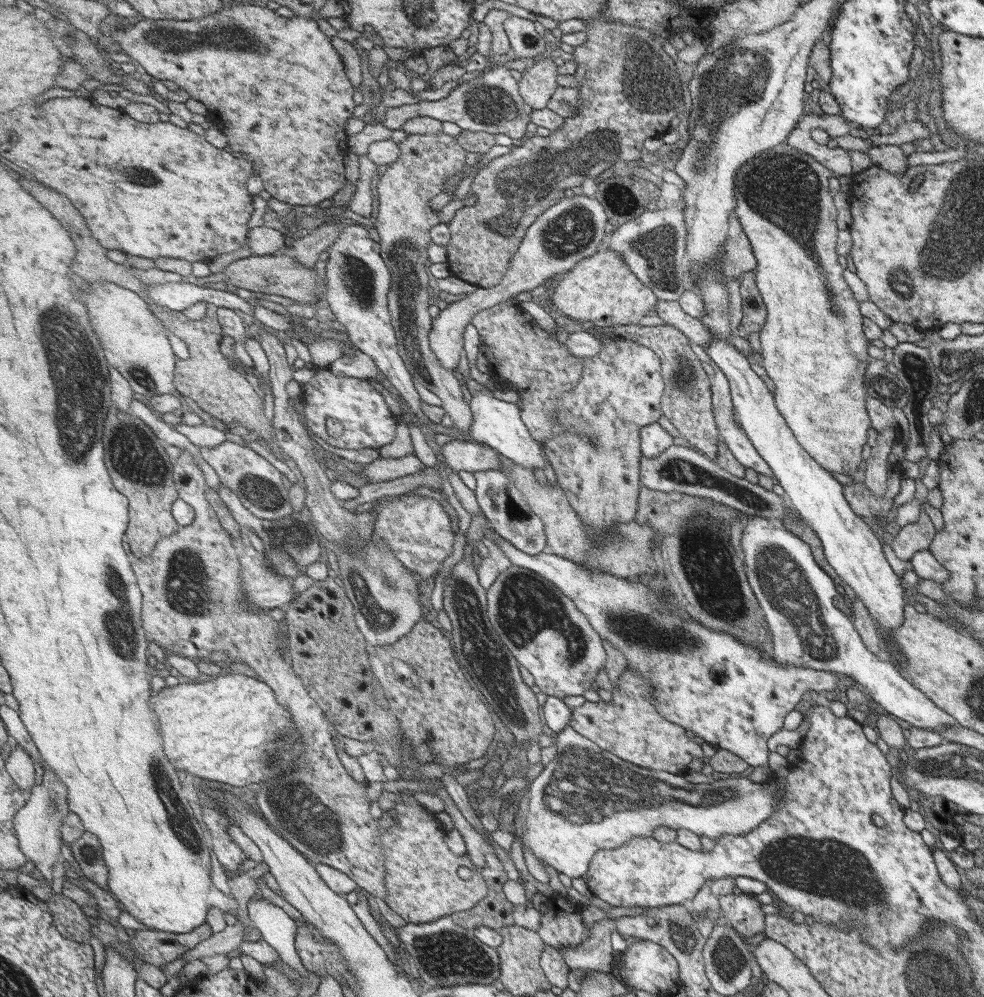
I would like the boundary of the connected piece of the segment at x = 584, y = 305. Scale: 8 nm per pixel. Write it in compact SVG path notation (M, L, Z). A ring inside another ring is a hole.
M602 245L595 254L580 260L563 279L554 285L552 304L556 310L574 320L601 322L604 330L614 325L636 325L649 314L656 295L632 273L614 251Z

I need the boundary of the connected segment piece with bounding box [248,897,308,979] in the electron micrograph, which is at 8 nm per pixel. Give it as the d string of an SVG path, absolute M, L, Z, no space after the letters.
M263 897L250 900L248 914L251 926L256 928L262 938L278 953L281 962L298 973L300 979L307 978L308 971L296 949L297 921L283 908L275 906Z

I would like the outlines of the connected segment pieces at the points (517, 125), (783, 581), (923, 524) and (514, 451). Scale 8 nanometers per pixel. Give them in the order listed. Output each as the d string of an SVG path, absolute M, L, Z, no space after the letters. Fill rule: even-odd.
M496 64L491 70L480 73L478 78L455 83L449 94L438 101L415 100L409 106L388 107L384 113L383 125L391 130L400 129L403 123L415 117L431 117L440 122L455 123L462 130L490 134L504 134L511 139L524 139L526 124L529 122L530 107L525 105L517 92L518 85L509 70ZM517 112L512 121L507 122L507 114Z
M751 517L743 524L743 531L739 541L739 546L743 552L742 560L745 565L745 578L747 584L755 596L755 604L761 607L765 617L765 622L770 630L771 641L773 643L773 660L781 665L792 665L799 668L812 668L819 671L840 672L846 676L857 679L867 692L867 698L879 704L889 714L893 714L901 720L905 720L910 727L933 731L934 728L952 726L958 722L949 714L933 704L929 697L914 686L907 677L901 673L900 669L891 662L881 662L877 660L875 654L863 644L857 632L853 630L853 624L847 620L843 612L839 612L833 606L835 598L835 586L831 578L821 572L821 568L812 559L809 546L788 532L787 530L777 530L769 522L765 522L763 517Z
M922 509L916 522L906 525L897 532L889 546L897 559L909 561L915 552L931 547L936 532Z
M479 391L471 395L472 413L474 421L472 424L470 437L484 445L493 447L501 456L512 460L515 464L523 468L543 469L548 460L544 450L527 430L520 417L518 406L515 403L504 402L493 396L492 392Z

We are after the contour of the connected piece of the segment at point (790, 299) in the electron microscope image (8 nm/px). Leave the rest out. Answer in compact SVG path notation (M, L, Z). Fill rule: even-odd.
M784 142L770 148L768 151L761 152L748 160L735 177L735 193L737 206L735 208L735 218L739 221L743 232L751 245L757 271L755 272L755 286L765 305L765 324L759 333L759 342L761 347L761 356L763 361L761 365L765 369L766 375L774 384L773 396L776 397L776 405L781 416L784 417L787 426L791 429L793 436L800 443L813 460L818 461L821 468L828 472L837 472L851 476L863 460L865 460L865 448L869 448L869 436L873 436L873 424L867 412L865 412L865 369L870 363L870 357L867 356L867 340L863 331L863 318L859 313L858 302L854 299L851 289L845 284L844 278L841 278L841 266L837 264L837 254L835 254L835 234L837 234L837 224L835 224L835 208L827 190L827 180L831 172L824 168L819 162L813 160L808 154L803 154Z

